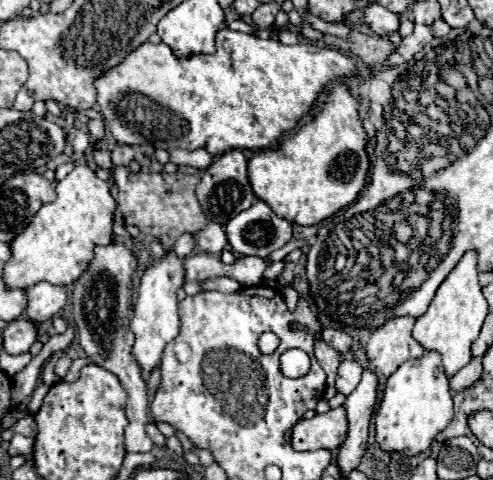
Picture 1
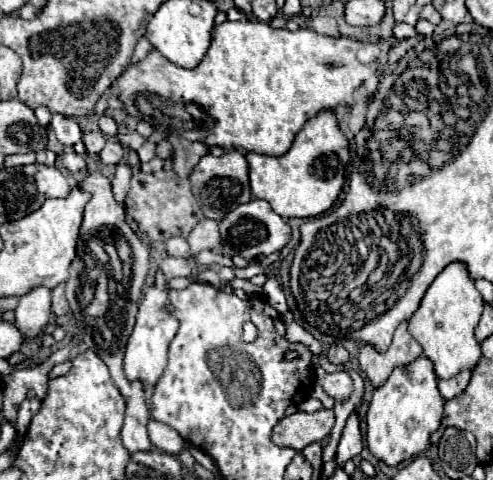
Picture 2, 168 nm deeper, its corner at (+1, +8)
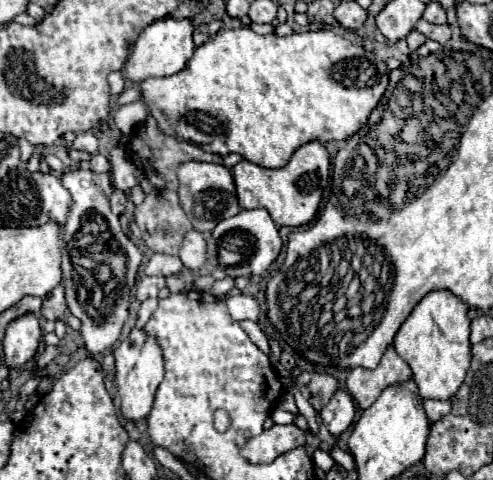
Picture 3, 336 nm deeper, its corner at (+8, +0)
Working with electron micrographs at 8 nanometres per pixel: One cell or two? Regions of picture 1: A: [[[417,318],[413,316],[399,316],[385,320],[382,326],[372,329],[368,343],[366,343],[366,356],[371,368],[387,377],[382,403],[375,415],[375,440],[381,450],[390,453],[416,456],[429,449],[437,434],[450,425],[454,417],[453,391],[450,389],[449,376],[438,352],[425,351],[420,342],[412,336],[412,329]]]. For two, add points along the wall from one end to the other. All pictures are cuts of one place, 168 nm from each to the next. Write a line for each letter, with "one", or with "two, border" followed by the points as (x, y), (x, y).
A: two, border (425, 353), (419, 357), (407, 359), (387, 377)

